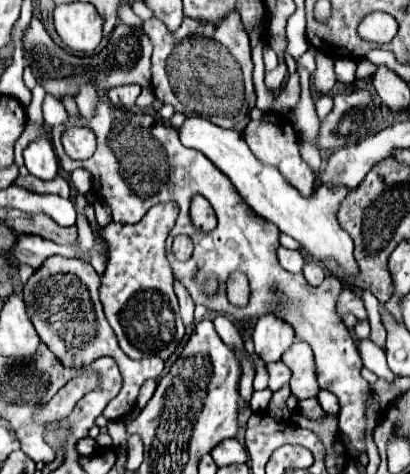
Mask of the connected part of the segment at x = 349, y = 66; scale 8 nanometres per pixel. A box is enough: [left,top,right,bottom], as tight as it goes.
[334,56,356,82]

